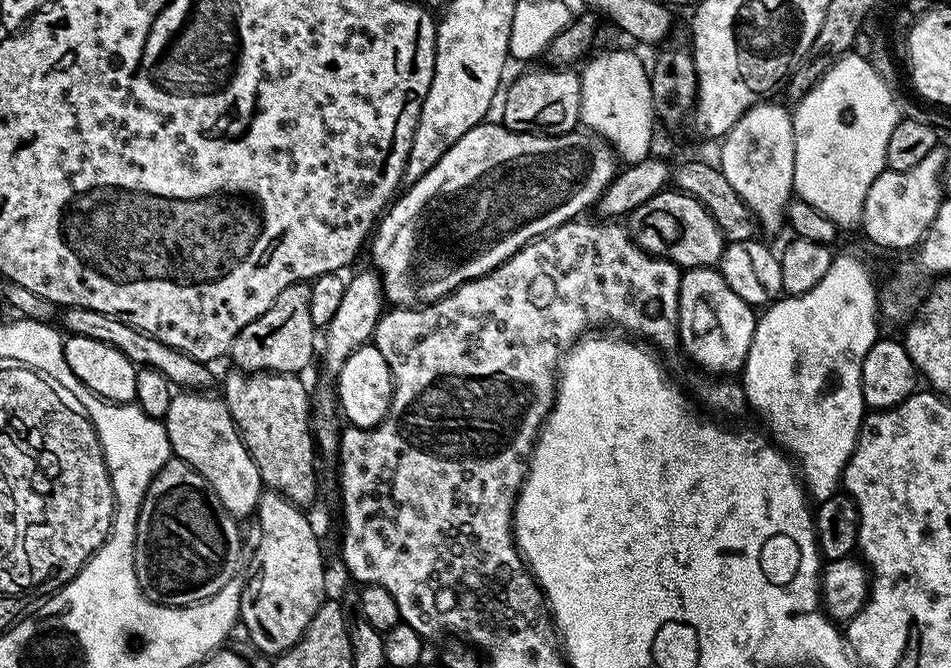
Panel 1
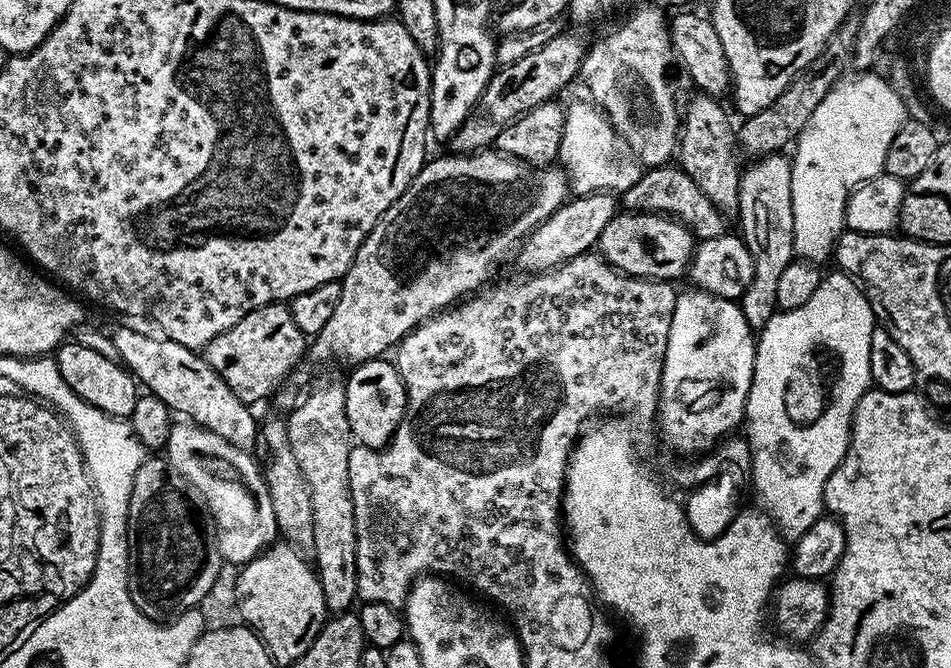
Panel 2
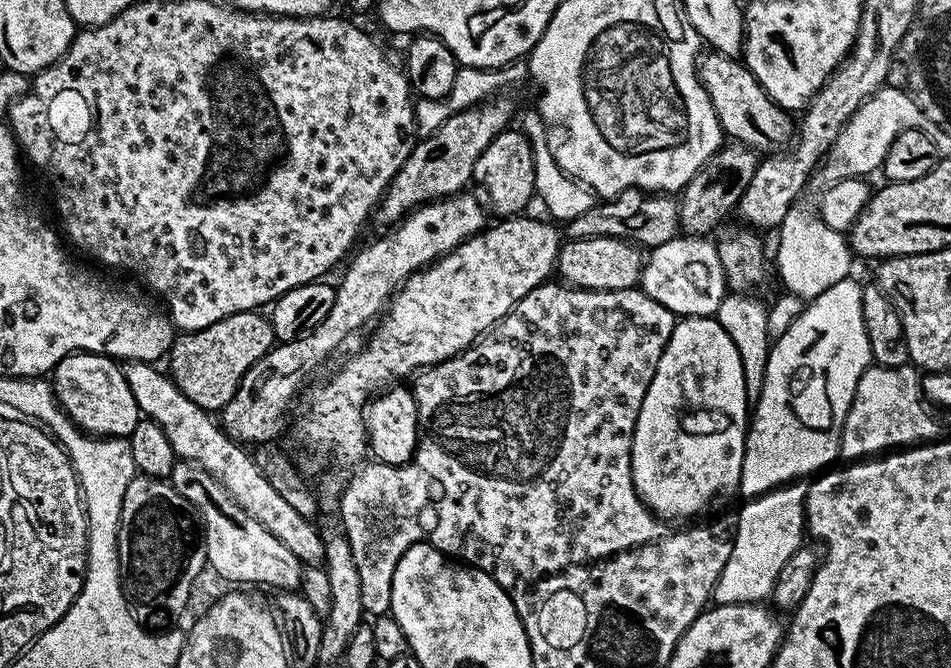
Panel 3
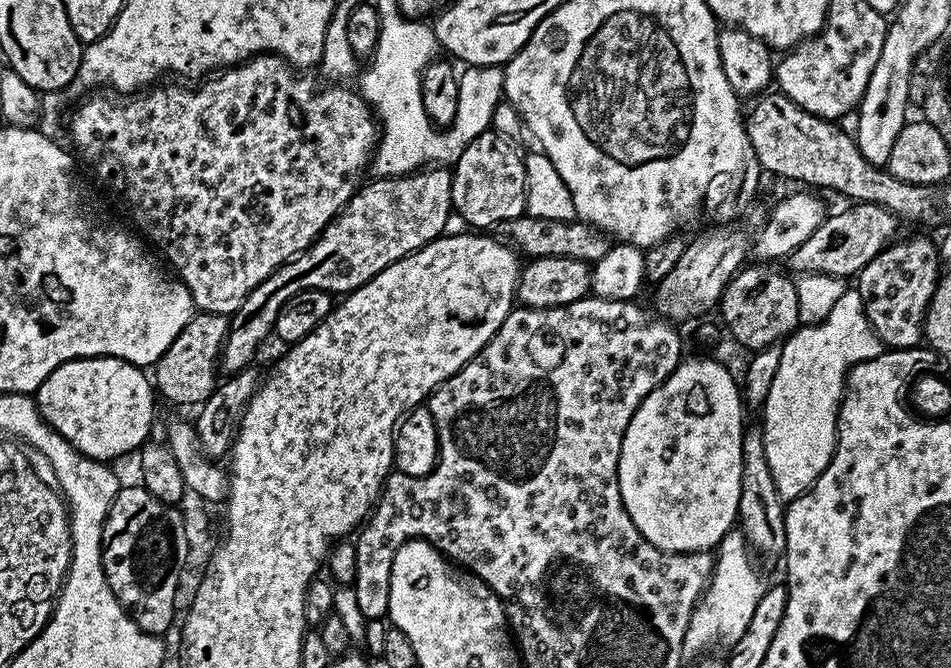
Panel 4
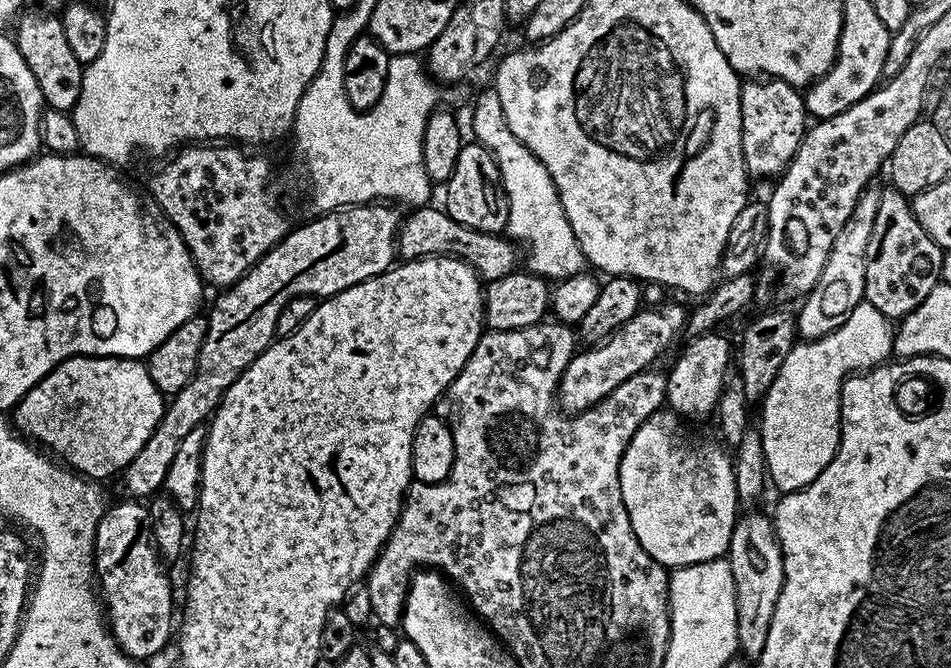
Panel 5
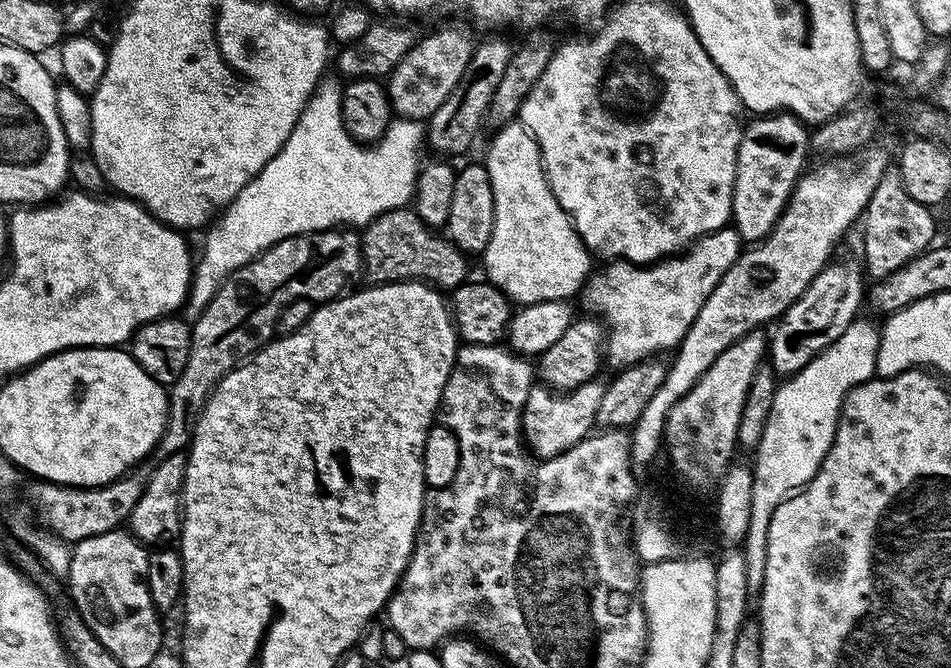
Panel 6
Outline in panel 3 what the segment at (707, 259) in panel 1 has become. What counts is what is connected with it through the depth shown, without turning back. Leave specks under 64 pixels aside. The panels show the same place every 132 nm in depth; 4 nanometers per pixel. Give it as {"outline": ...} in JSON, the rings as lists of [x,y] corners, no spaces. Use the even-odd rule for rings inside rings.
{"outline":[[[578,238],[565,239],[560,246],[560,254],[555,271],[559,279],[573,288],[587,288],[590,292],[609,292],[635,288],[640,282],[640,272],[644,268],[645,257],[641,249],[628,240],[618,238]]]}

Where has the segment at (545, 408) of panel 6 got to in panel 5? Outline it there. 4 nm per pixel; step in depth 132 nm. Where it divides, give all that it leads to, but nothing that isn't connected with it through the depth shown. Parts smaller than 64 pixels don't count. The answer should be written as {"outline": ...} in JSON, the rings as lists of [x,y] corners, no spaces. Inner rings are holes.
{"outline":[[[661,303],[648,306],[634,314],[630,322],[617,328],[607,340],[577,351],[566,366],[560,379],[558,403],[565,413],[575,414],[593,408],[605,400],[622,382],[634,378],[634,374],[649,371],[652,362],[685,331],[686,308],[680,304]]]}

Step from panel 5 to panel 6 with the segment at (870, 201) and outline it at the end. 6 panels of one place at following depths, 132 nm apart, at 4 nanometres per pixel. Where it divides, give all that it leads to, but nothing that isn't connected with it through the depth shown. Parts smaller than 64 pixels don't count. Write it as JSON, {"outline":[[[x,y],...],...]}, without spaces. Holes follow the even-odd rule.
{"outline":[[[857,259],[842,264],[829,263],[813,278],[799,299],[780,316],[771,329],[772,336],[770,332],[768,338],[768,362],[779,377],[793,376],[803,366],[808,365],[823,349],[832,345],[849,328],[853,320],[857,319],[860,304],[862,308],[866,294],[866,284],[863,284],[862,278],[864,279],[864,272]]]}

